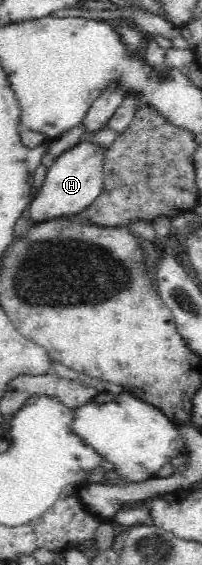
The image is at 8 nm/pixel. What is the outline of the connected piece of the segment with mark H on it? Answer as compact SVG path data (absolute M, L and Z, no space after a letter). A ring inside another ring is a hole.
M91 140L79 141L48 164L44 183L28 206L30 220L40 223L47 219L79 214L93 204L104 187L103 160L107 149Z

